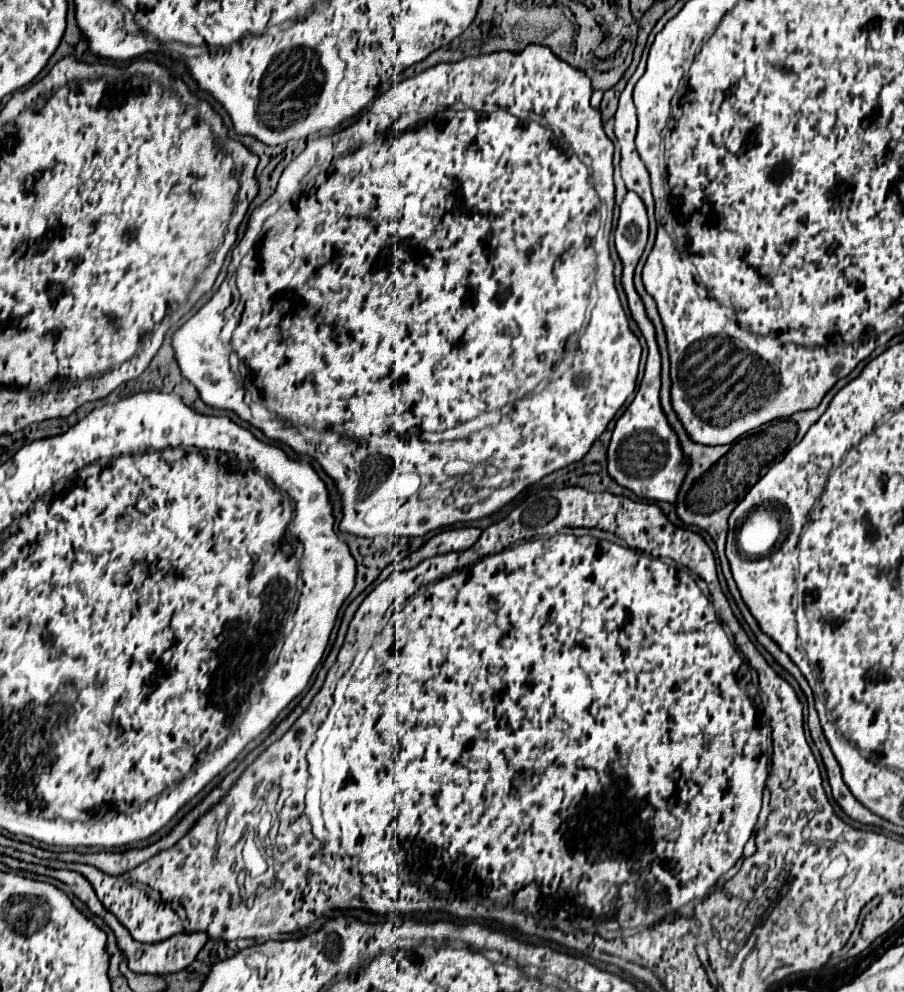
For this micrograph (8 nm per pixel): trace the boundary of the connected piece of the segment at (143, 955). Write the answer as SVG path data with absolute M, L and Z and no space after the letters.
M178 934L164 942L140 944L134 938L116 940L120 952L124 954L128 968L138 974L172 974L190 966L206 944L206 934Z

